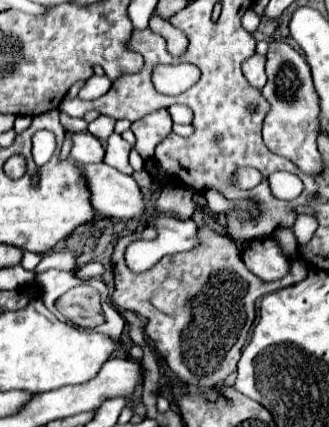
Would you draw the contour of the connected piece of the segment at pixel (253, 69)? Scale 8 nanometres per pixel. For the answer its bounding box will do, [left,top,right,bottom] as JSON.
[243,54,267,88]

